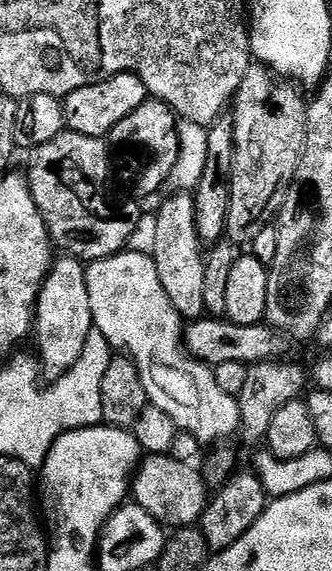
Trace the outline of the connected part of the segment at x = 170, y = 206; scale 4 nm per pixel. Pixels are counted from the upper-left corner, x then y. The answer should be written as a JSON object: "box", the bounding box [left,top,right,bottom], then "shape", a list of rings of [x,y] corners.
{"box":[152,192,207,322],"shape":[[[175,192],[159,209],[156,209],[156,247],[152,254],[156,275],[168,291],[172,307],[187,322],[199,320],[206,313],[204,305],[204,273],[207,258],[204,246],[196,231],[196,203],[190,193]]]}

